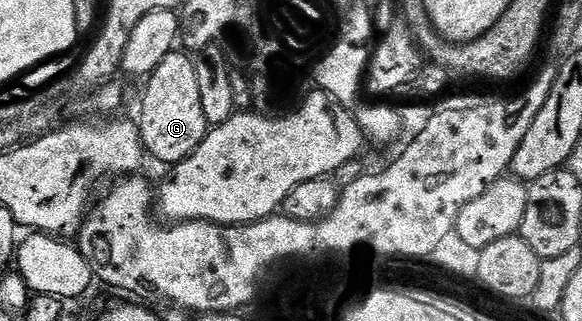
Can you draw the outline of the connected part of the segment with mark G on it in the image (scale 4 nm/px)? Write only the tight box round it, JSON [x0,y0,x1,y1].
[140,50,210,166]

